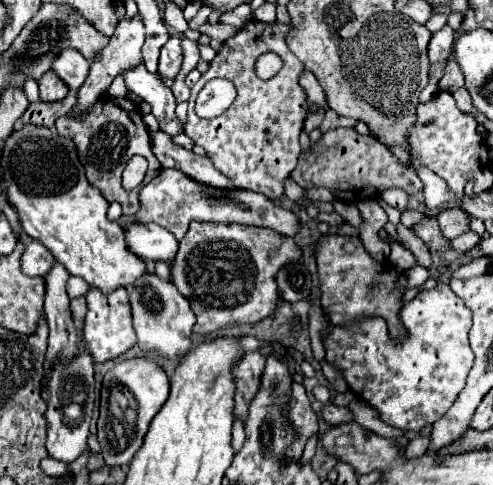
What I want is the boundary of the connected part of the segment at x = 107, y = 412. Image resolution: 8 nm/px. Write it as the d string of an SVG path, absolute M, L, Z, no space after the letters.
M131 358L113 366L101 388L101 414L97 422L97 438L101 444L101 456L109 466L125 466L141 448L149 422L161 410L169 396L169 378L165 370L143 358Z

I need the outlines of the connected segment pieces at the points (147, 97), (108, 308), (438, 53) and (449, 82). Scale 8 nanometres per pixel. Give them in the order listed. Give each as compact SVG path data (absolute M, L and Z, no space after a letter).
M137 64L133 68L123 70L121 74L125 78L125 86L129 92L141 96L145 102L151 104L151 112L159 120L159 128L171 136L181 134L185 130L185 124L175 114L175 96L171 88L167 88L159 74L153 74L145 68L145 64Z
M91 288L87 292L87 308L89 312L85 316L85 344L95 364L117 358L137 344L135 330L131 326L131 302L125 288L117 288L111 294L103 294L97 288Z
M445 26L431 36L429 40L429 62L431 64L439 64L449 58L451 48L453 48L453 38L455 38L455 32L451 26Z
M452 56L445 64L445 72L443 72L443 78L439 80L439 88L441 88L441 90L455 92L459 86L464 86L464 84L464 75L455 57Z

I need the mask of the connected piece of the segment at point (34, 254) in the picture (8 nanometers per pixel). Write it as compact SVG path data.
M31 240L21 256L21 270L27 274L27 276L45 276L47 270L51 268L55 260L49 256L47 248L43 248L41 242L37 240Z

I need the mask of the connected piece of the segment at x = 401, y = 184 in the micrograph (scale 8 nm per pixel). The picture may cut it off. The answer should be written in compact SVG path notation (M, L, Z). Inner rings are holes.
M353 128L325 132L317 144L311 144L311 152L299 156L299 164L291 172L291 178L303 188L311 188L311 184L329 188L339 200L349 204L357 204L367 196L377 198L377 194L383 194L387 188L401 188L407 194L423 192L423 182L407 164L401 164L373 136L357 134Z

